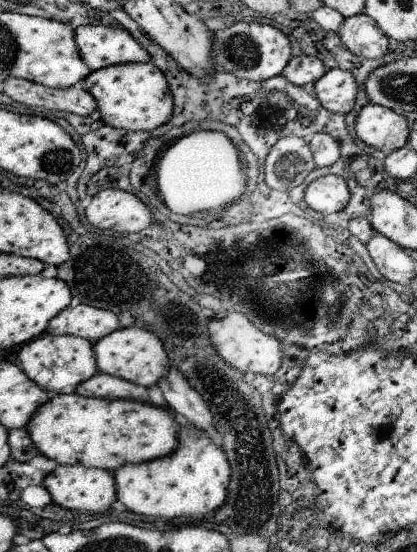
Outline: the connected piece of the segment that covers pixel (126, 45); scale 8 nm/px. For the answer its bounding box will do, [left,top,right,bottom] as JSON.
[75,24,153,71]

